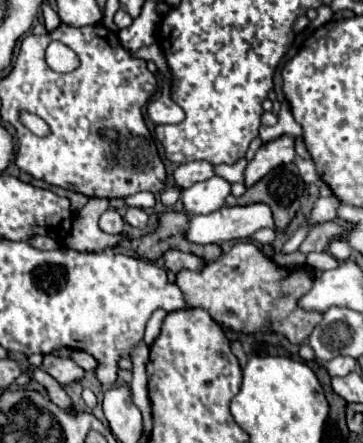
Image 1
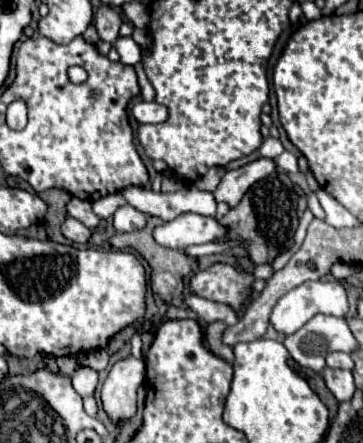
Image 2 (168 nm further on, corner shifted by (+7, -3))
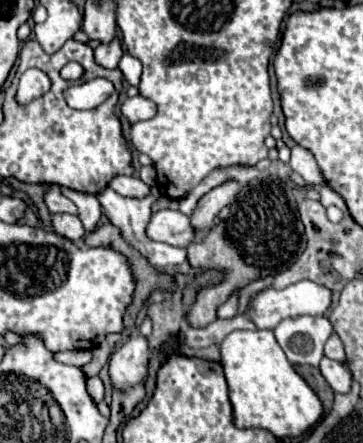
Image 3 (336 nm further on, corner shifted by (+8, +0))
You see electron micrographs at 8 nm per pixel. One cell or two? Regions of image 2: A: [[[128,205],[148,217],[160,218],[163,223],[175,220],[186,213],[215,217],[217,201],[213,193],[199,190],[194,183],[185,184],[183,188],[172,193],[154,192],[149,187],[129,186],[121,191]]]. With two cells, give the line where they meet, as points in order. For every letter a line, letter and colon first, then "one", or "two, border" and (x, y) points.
A: one

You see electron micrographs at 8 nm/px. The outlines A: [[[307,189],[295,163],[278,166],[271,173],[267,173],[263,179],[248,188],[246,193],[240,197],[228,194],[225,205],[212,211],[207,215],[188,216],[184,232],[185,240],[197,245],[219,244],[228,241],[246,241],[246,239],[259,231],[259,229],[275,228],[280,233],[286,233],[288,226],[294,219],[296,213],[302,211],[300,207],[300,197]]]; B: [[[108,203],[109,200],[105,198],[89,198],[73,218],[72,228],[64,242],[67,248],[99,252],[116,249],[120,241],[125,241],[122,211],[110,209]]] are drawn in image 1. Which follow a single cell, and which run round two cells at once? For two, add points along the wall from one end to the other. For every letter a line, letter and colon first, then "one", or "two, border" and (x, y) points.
A: two, border (225, 205), (237, 206), (263, 202), (271, 211), (275, 227)
B: two, border (109, 208), (99, 216), (98, 225), (106, 232), (121, 234)

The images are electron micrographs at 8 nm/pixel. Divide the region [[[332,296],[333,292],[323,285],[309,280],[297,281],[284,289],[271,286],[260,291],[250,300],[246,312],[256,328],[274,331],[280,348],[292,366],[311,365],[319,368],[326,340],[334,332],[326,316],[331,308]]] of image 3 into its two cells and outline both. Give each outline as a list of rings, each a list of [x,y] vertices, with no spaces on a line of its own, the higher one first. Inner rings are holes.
[[[309,280],[297,281],[297,283],[288,285],[284,289],[271,286],[260,291],[250,300],[246,312],[248,312],[250,321],[256,325],[256,328],[273,330],[276,325],[280,324],[280,321],[291,317],[327,315],[331,308],[332,296],[333,292],[330,292],[330,289],[323,287],[323,285],[317,285],[316,282]]]
[[[303,315],[280,321],[273,331],[292,366],[319,368],[326,340],[334,328],[326,315]]]

